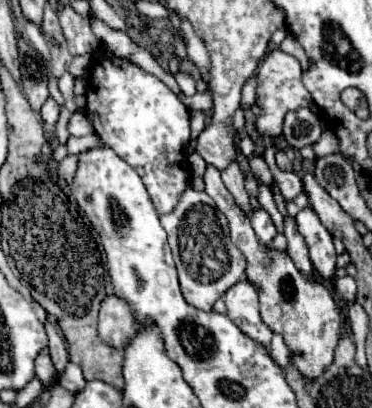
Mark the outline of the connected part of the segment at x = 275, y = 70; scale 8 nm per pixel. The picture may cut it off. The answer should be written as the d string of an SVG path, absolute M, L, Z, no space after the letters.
M273 49L259 65L257 69L257 107L261 109L261 115L255 117L255 127L261 135L275 139L281 135L283 117L287 111L295 111L299 107L309 107L311 95L301 83L301 63L293 57L283 53L281 49Z

